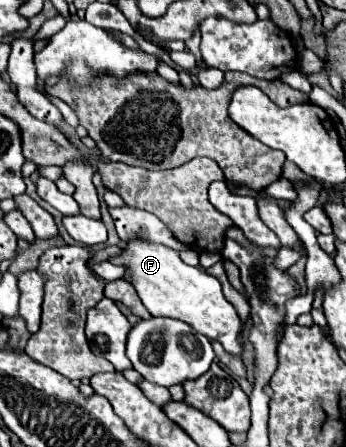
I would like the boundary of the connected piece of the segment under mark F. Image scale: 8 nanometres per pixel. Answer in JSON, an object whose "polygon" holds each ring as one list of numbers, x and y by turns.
{"polygon":[[147,238,129,240,117,256,109,258,109,262,127,268,123,278,135,286,143,306,153,316,183,320,209,340,219,340,229,354,243,354,243,346,239,344,241,320,235,308,225,300,217,278,213,278,201,268,187,266,175,250,161,244,153,244]]}

